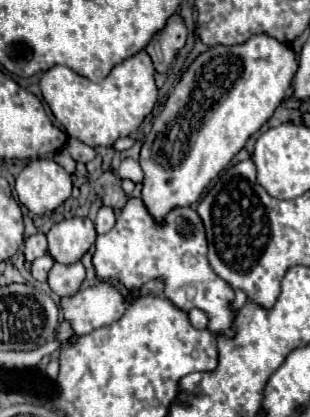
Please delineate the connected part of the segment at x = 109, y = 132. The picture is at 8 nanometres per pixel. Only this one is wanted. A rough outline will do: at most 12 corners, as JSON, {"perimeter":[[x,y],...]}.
{"perimeter":[[146,51],[100,83],[56,65],[40,89],[90,147],[140,127],[158,101]]}

